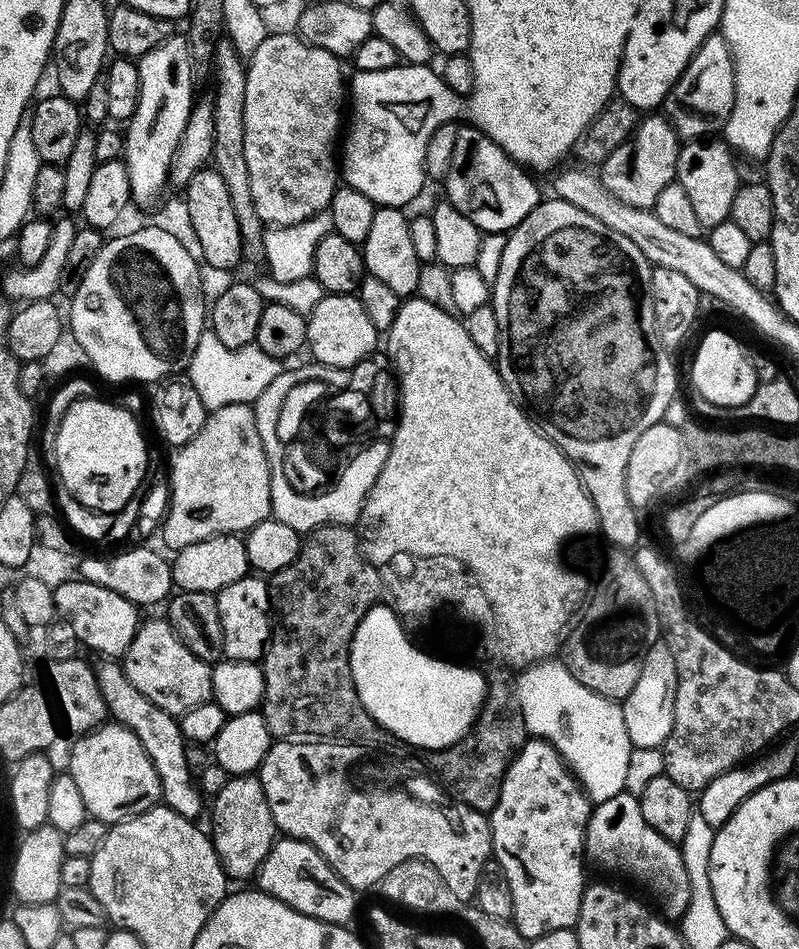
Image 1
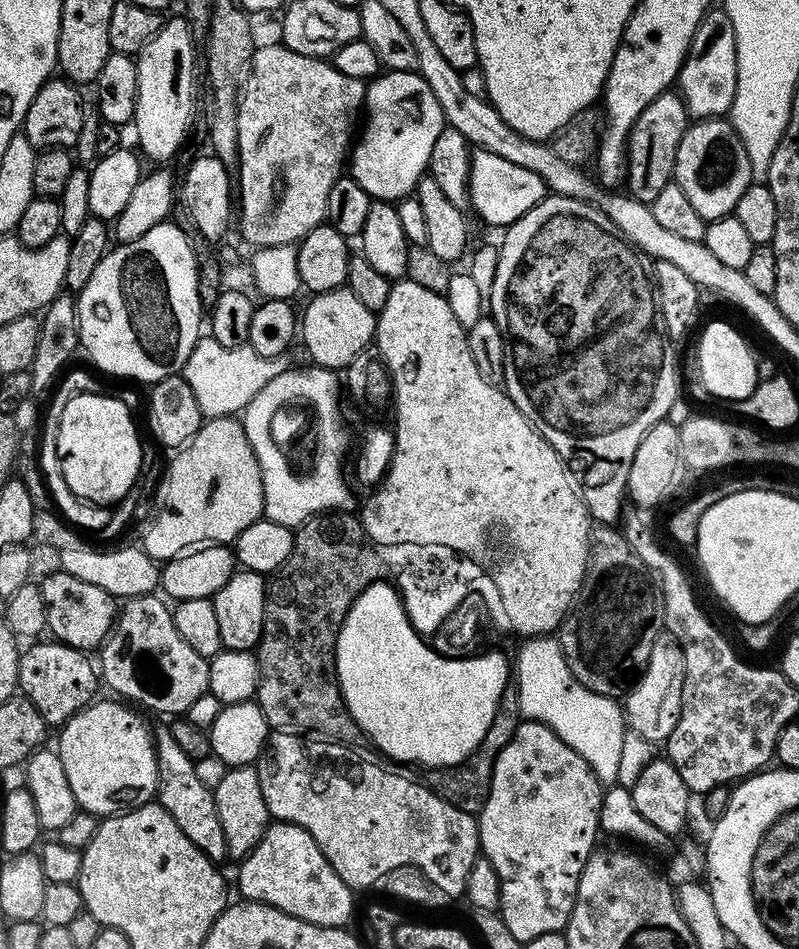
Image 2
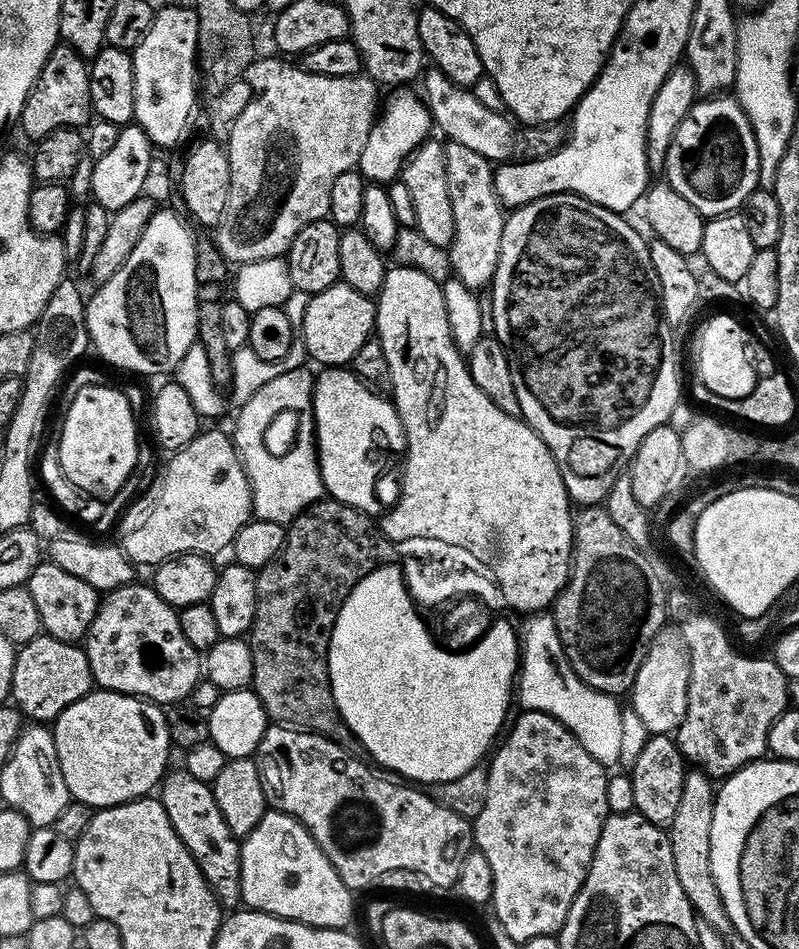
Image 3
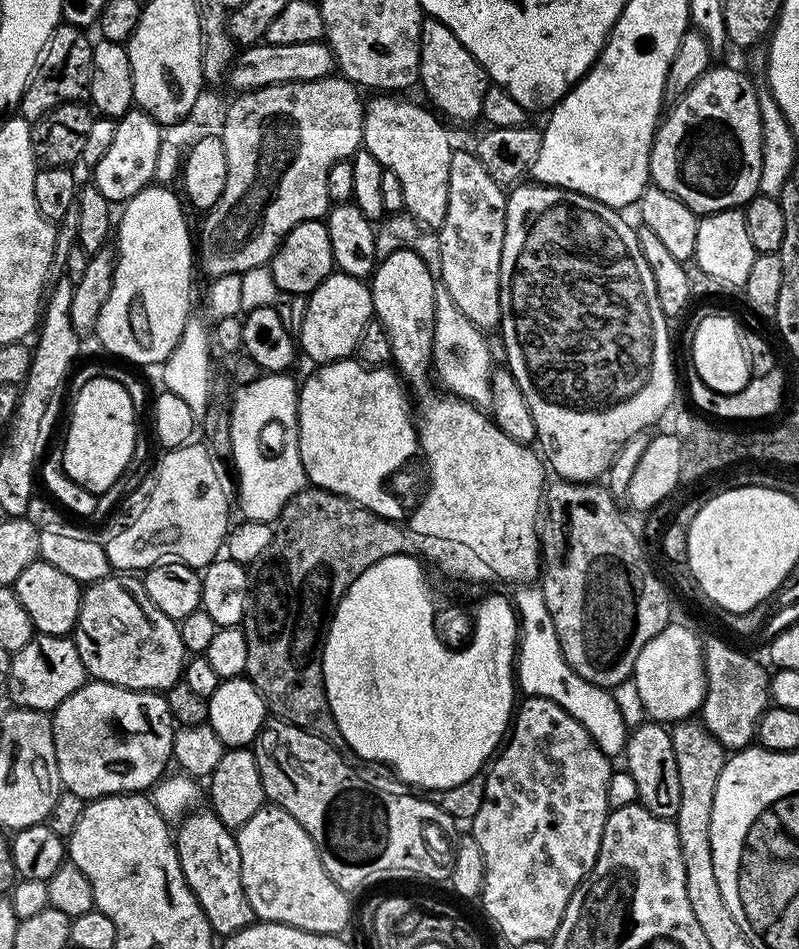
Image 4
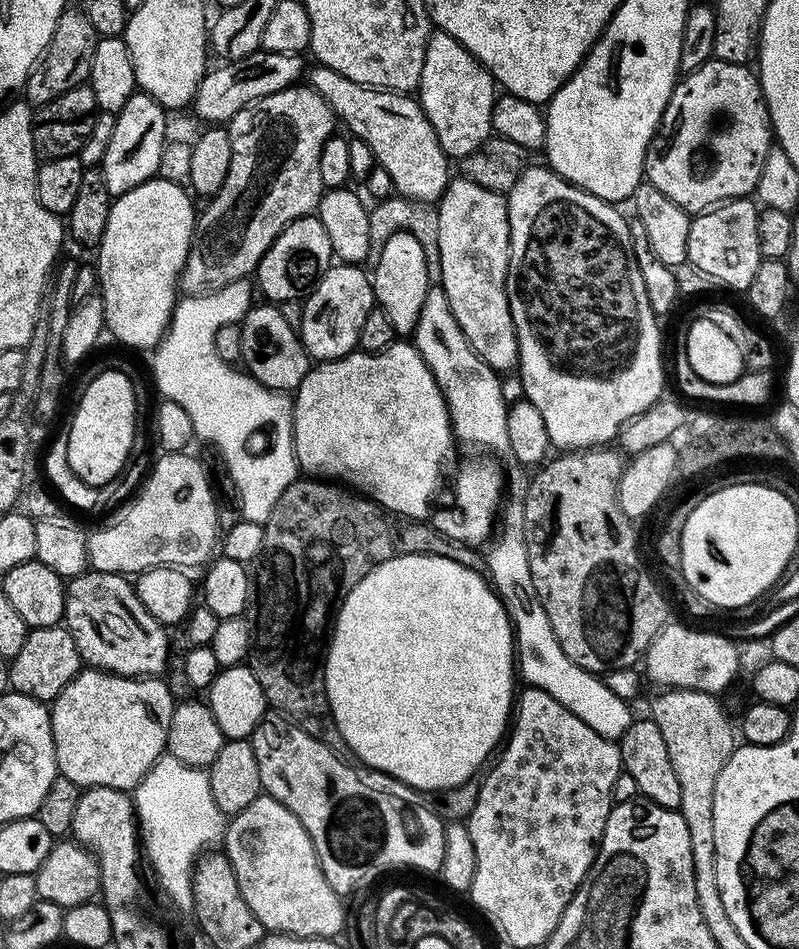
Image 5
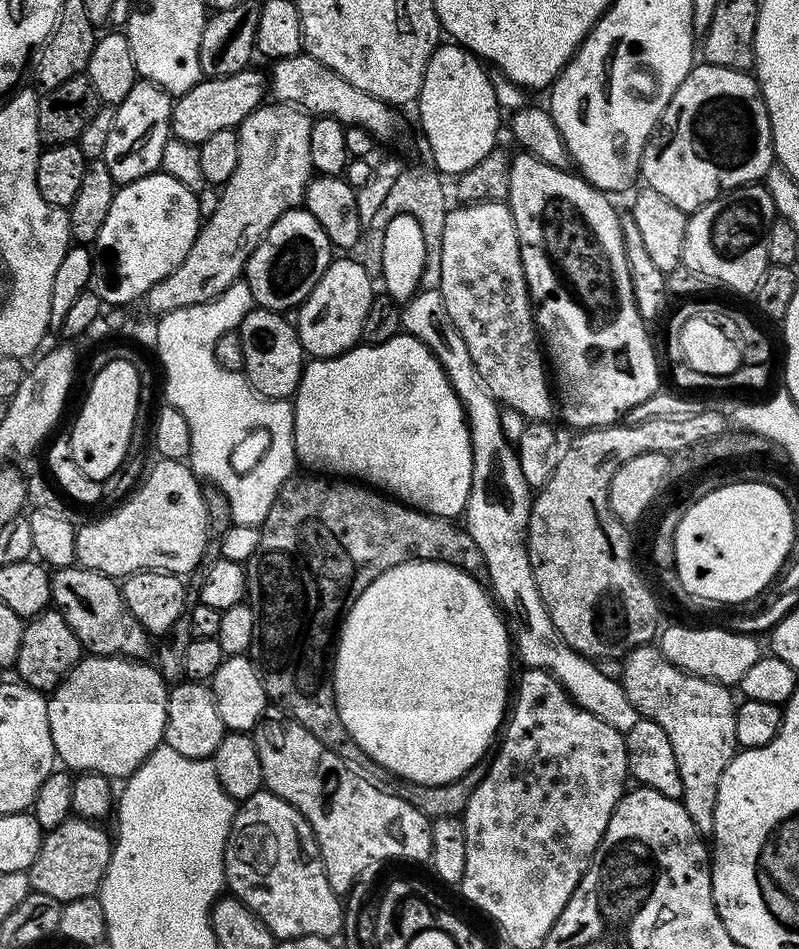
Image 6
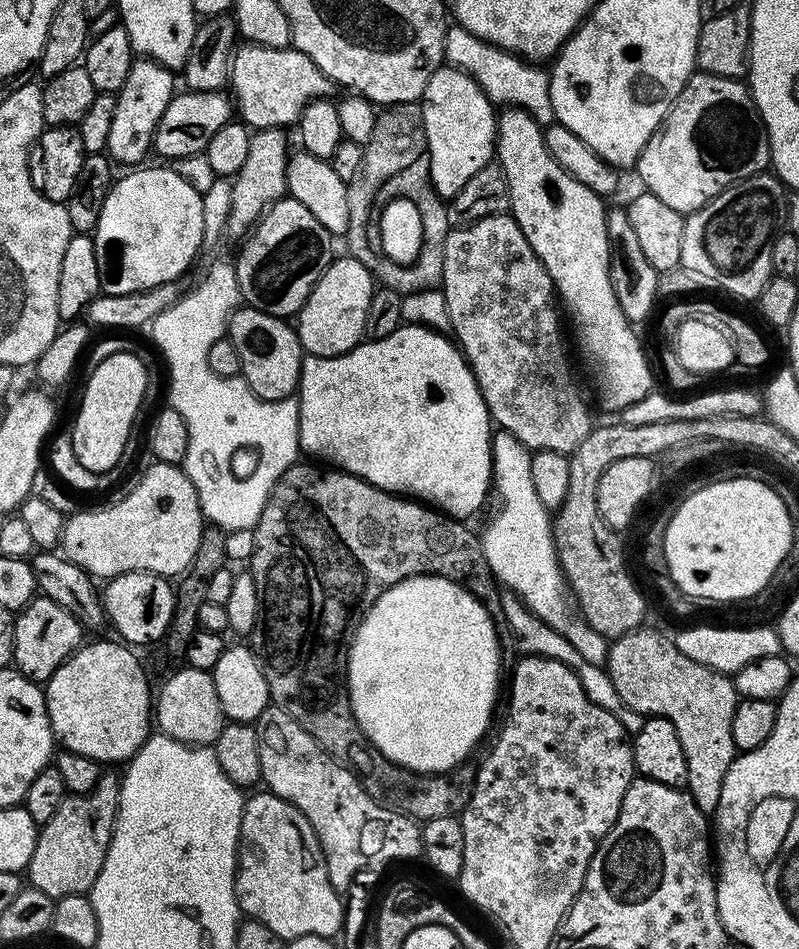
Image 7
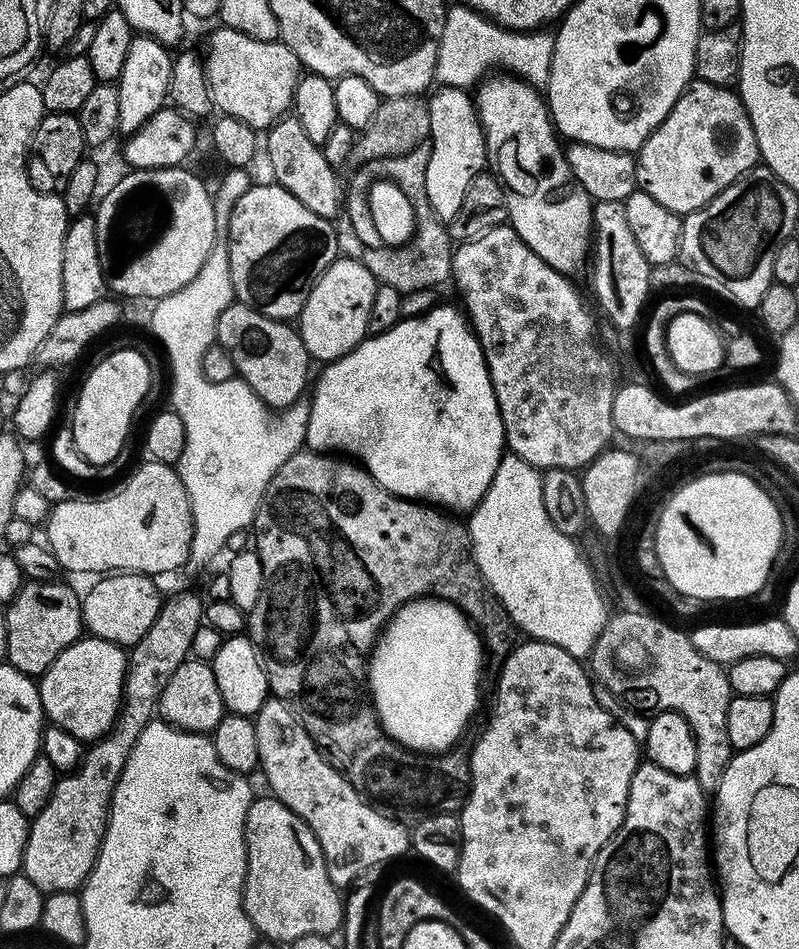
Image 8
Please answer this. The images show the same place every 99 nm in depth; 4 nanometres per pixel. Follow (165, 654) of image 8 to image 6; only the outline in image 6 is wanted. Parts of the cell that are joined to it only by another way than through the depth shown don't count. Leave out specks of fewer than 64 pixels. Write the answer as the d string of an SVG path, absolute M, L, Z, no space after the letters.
M70 818L47 833L41 839L38 858L34 858L27 870L32 891L46 894L60 901L61 905L69 904L74 898L97 895L112 857L113 846L109 833L107 836L100 827L99 823L90 820Z

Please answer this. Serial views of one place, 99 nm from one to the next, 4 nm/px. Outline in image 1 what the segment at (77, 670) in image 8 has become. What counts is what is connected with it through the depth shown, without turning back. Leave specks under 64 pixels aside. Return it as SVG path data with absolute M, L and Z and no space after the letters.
M106 722L101 728L77 736L71 742L72 753L68 756L66 771L78 785L91 819L103 820L109 826L119 824L121 820L142 814L160 800L158 774L154 774L154 766L150 758L146 758L142 742L138 742L130 730L118 723Z

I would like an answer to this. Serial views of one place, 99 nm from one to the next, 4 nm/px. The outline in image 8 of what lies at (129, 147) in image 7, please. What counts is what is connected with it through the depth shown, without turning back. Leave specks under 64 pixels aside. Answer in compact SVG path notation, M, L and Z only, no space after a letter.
M133 35L130 50L126 53L126 63L122 65L122 74L116 84L118 90L118 126L120 132L131 134L158 114L158 110L169 103L168 87L173 53L165 45L157 42L153 36Z

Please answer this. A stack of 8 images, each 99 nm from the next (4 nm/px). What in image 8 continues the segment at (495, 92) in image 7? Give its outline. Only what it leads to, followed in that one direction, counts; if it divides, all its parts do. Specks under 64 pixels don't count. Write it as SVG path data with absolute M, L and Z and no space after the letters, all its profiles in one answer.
M456 2L444 14L442 38L438 42L435 83L446 88L472 90L481 83L485 74L493 70L507 70L521 80L528 81L537 90L547 89L550 66L554 62L555 41L556 37L551 31L516 32L513 28L495 24L481 12L467 8L464 3Z

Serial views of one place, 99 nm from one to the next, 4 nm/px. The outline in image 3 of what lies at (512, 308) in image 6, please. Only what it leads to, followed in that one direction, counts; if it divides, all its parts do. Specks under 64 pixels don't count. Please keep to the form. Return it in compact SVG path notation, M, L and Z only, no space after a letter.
M453 140L444 144L444 157L446 158L446 186L450 189L450 207L454 210L454 238L447 247L451 275L462 281L467 288L487 289L492 283L492 276L498 266L502 230L506 219L506 209L494 190L494 164L493 161L482 158L482 154L477 154L475 150L470 150L467 146L462 146Z

